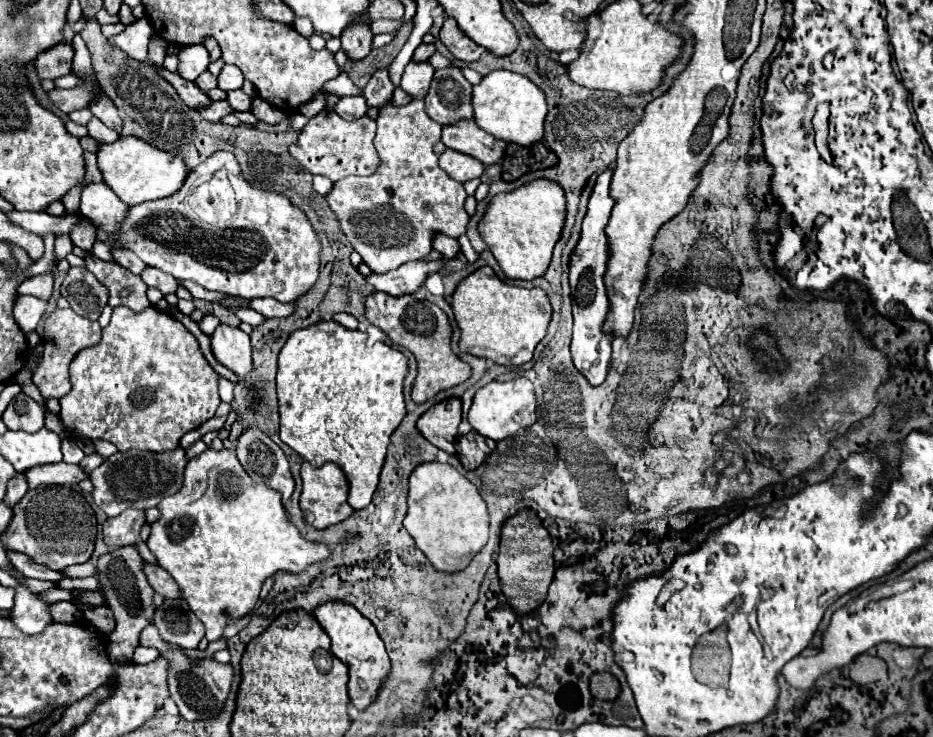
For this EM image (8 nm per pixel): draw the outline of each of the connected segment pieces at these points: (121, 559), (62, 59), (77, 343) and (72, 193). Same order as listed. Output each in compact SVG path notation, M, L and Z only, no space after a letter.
M118 547L106 555L102 555L98 559L98 571L96 571L96 579L100 581L100 593L106 601L106 607L112 609L114 619L116 619L116 629L108 635L108 655L112 655L112 659L116 659L118 663L126 663L132 661L132 653L138 645L138 635L140 631L152 623L152 615L154 615L154 589L148 585L144 573L142 573L142 557L138 555L136 547Z
M54 45L36 57L34 69L40 79L56 79L68 75L72 71L72 55L74 51L70 45Z
M54 309L46 323L44 323L44 355L34 371L34 383L40 389L44 399L60 399L70 391L70 377L68 377L68 365L76 351L90 347L100 341L100 325L98 321L90 321L86 317L76 315L72 309Z
M73 187L62 199L64 207L68 213L74 213L79 209L82 187Z

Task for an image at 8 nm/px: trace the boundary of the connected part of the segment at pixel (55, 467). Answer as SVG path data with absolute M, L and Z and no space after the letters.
M52 463L52 465L40 465L24 471L28 489L36 489L40 485L76 485L88 475L78 465L68 463Z

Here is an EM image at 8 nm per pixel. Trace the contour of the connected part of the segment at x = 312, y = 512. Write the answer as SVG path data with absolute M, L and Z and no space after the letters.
M308 461L300 467L302 475L302 495L300 495L300 509L304 513L306 525L312 525L316 529L326 529L344 517L352 515L352 507L346 503L348 497L348 481L342 473L342 469L334 463L324 463L322 467L312 467Z

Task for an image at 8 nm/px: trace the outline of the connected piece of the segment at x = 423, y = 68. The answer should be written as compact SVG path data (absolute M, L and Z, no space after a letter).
M410 61L404 69L400 89L404 89L412 99L424 99L432 75L434 75L434 69L428 63Z

